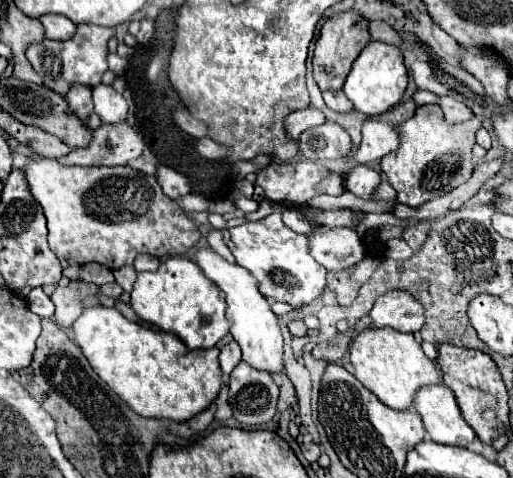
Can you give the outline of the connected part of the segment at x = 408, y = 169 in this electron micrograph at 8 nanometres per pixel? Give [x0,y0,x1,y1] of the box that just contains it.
[379,105,483,207]

